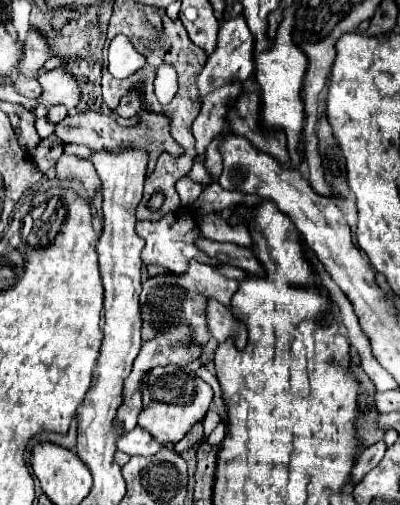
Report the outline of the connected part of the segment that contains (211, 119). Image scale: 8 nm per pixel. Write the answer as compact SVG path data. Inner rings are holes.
M241 82L223 86L215 92L211 92L209 96L203 98L203 106L199 116L193 122L193 136L197 140L197 154L205 154L205 148L209 146L209 142L223 132L225 128L225 106L229 100L237 98L237 94L241 92Z

